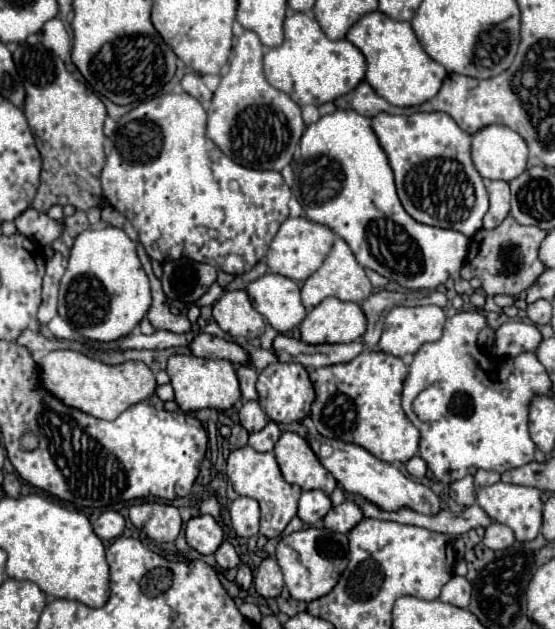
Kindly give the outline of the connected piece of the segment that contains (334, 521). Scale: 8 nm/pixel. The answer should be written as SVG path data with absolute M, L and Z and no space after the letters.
M347 499L345 503L333 507L323 521L325 521L325 527L331 531L349 533L361 519L363 519L363 511L359 509L359 505L353 499Z

